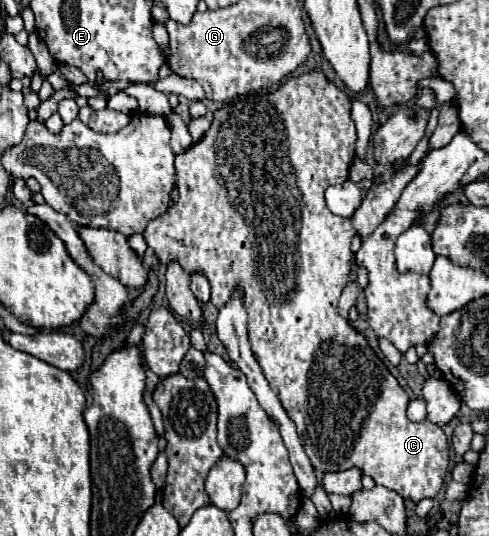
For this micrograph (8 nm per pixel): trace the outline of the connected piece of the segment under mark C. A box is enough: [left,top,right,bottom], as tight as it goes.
[144,71,448,503]

